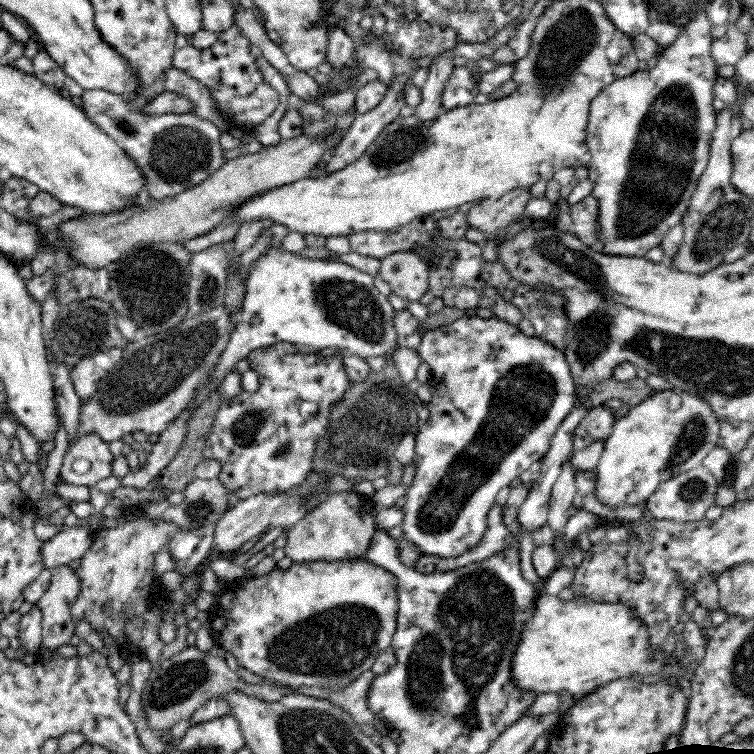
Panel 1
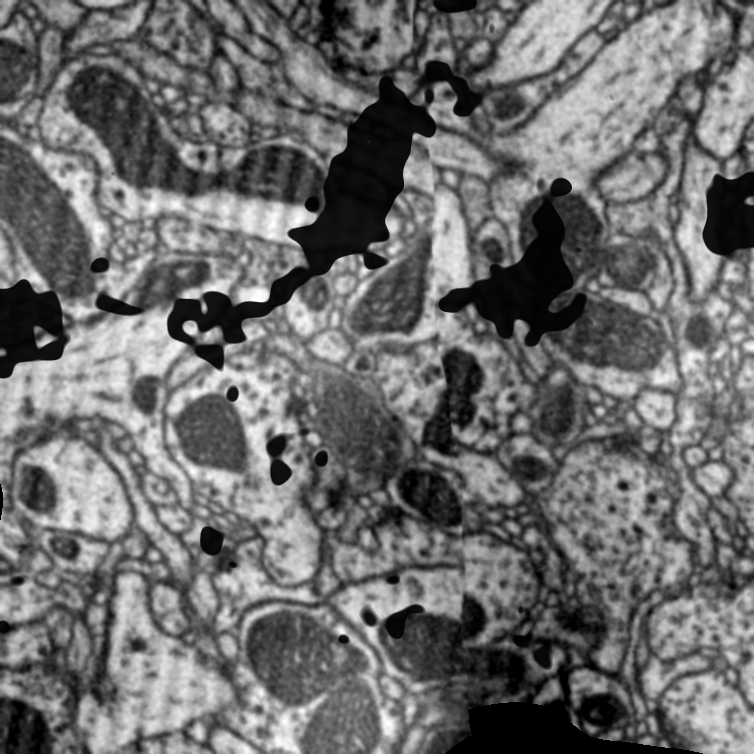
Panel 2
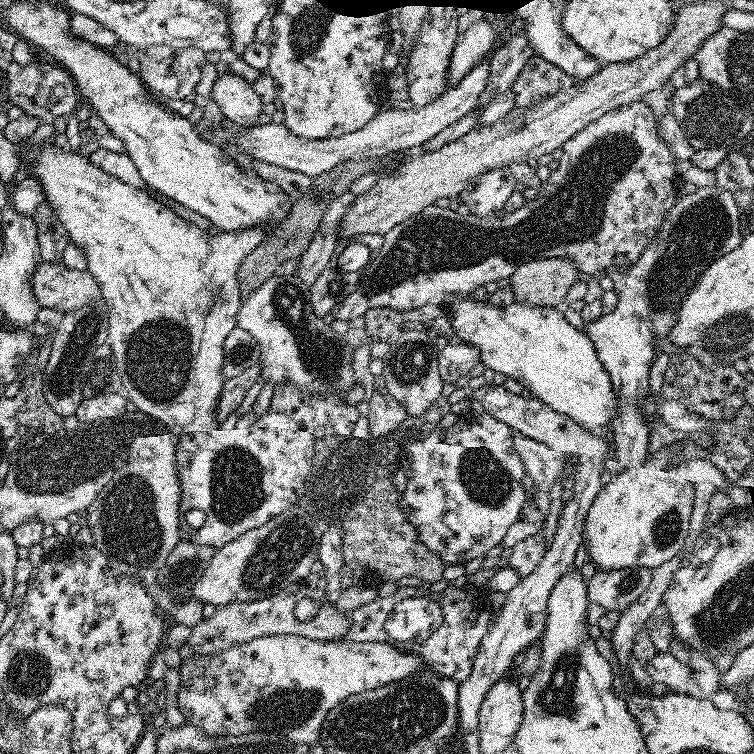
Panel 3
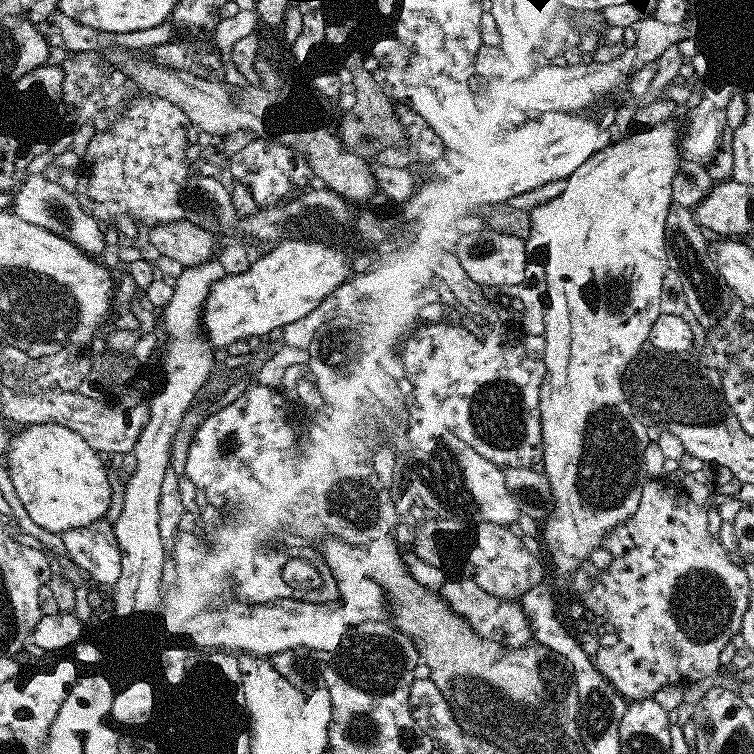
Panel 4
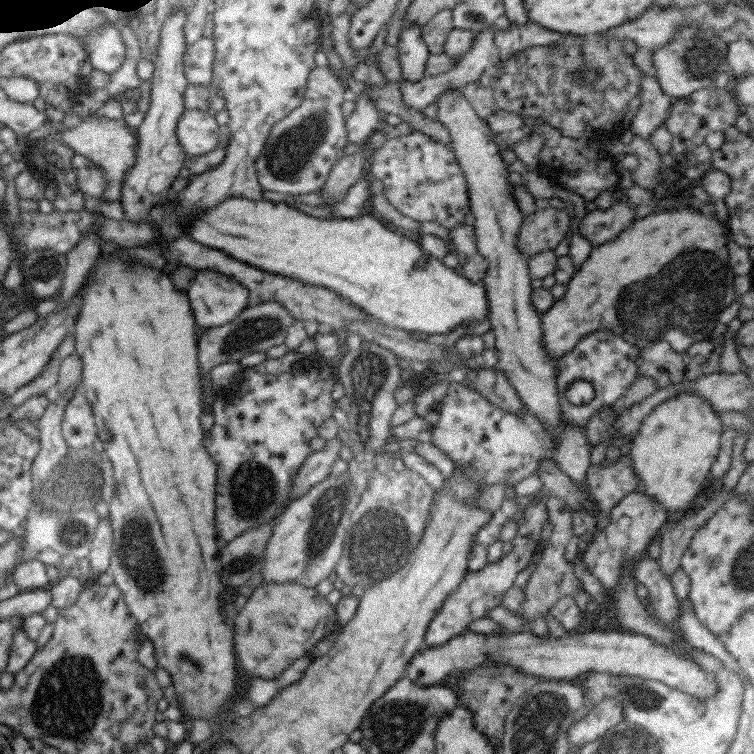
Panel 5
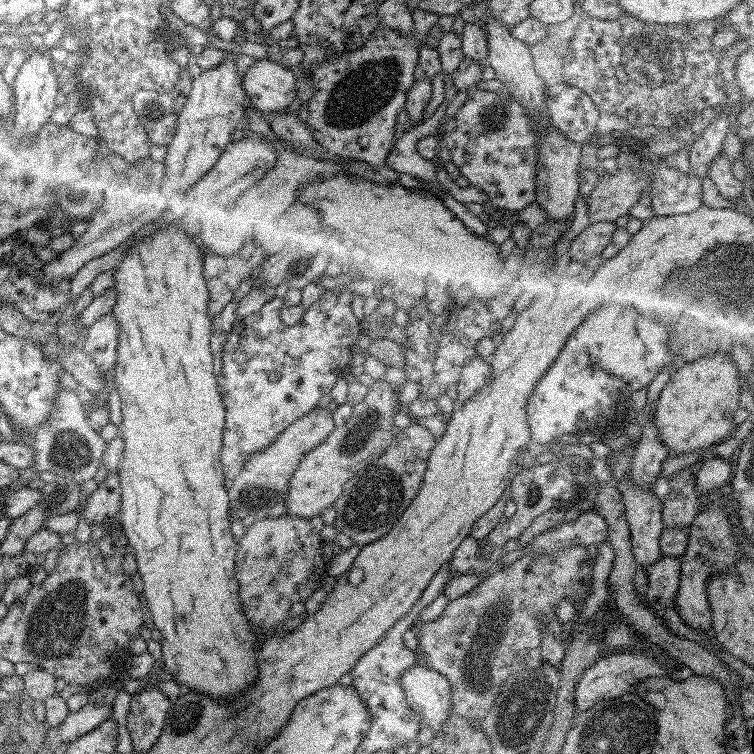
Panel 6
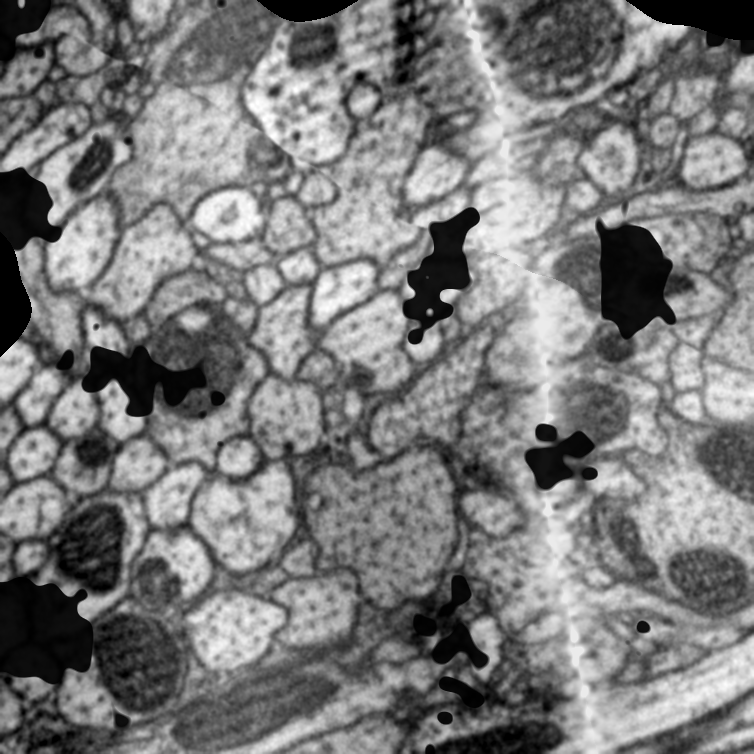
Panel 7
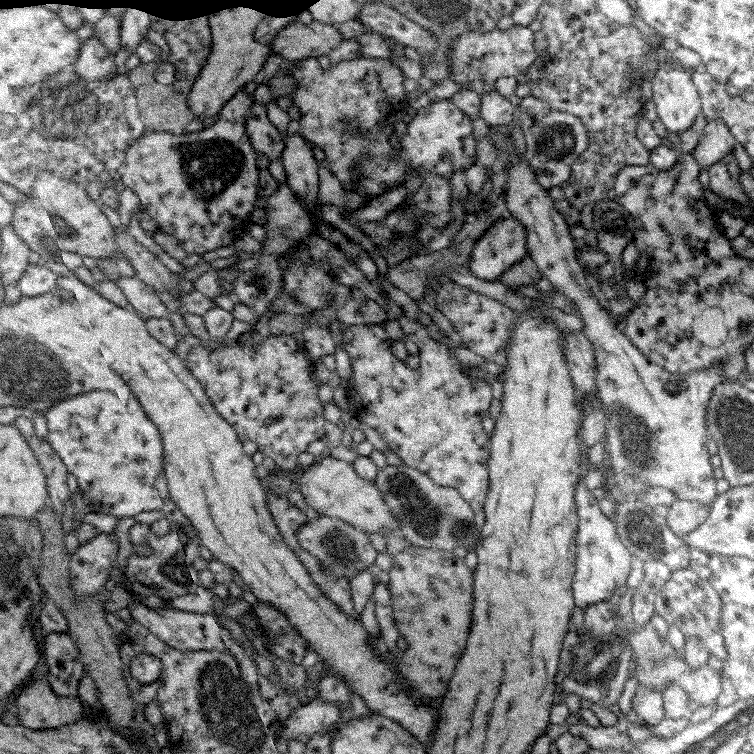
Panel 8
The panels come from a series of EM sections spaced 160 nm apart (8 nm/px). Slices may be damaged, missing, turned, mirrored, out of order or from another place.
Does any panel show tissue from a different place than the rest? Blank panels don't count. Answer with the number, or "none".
7

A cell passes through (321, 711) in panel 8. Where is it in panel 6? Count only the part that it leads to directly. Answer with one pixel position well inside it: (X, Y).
(426, 694)

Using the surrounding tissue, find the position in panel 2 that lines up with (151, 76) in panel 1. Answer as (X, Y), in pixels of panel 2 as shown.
(525, 27)

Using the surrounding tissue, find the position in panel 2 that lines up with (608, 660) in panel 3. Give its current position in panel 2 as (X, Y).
(94, 613)

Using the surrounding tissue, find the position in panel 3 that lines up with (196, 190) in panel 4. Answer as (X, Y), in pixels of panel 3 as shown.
(555, 216)

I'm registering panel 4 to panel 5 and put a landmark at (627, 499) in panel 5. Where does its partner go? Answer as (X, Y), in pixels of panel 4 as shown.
(98, 504)

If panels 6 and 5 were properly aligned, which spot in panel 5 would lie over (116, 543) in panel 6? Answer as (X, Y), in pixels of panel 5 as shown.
(121, 611)

